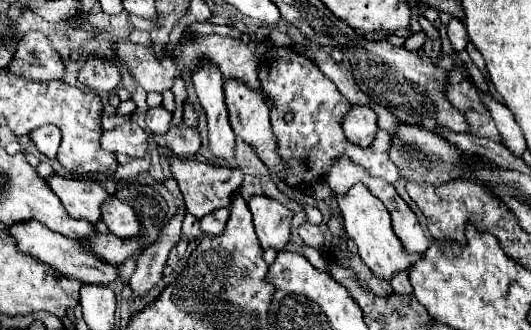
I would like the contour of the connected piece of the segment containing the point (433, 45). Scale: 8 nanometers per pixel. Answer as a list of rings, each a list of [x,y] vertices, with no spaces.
[[[420,17],[420,25],[422,25],[422,31],[426,33],[426,43],[424,43],[424,51],[430,55],[430,57],[438,57],[440,55],[440,33],[438,29],[426,21],[424,17]]]

